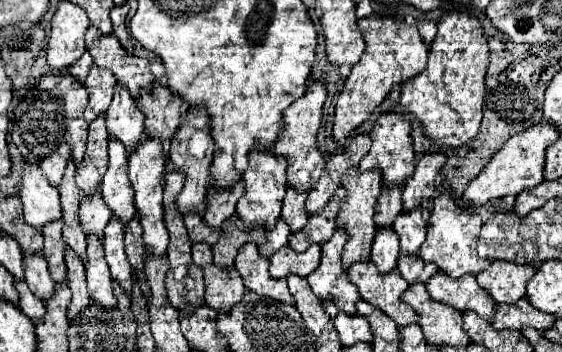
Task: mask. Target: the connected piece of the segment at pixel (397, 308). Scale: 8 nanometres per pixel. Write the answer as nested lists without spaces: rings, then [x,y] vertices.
[[[371,260],[353,262],[347,270],[349,280],[359,288],[359,294],[369,304],[383,310],[389,318],[393,318],[399,326],[409,322],[419,322],[419,316],[411,306],[401,300],[401,294],[409,288],[409,284],[401,278],[399,270],[391,270],[391,274],[379,274],[377,266]]]

